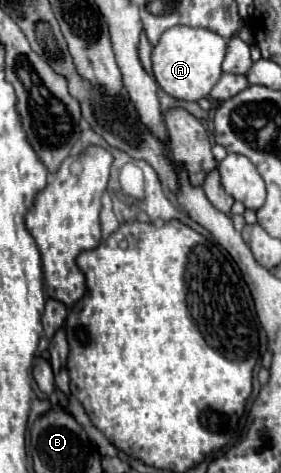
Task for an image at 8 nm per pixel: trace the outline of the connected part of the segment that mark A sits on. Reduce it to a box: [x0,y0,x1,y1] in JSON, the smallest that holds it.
[153,25,227,101]

